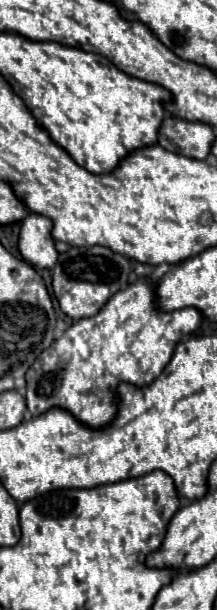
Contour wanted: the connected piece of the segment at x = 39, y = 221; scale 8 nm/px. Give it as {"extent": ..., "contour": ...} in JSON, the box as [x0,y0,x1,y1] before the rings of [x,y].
{"extent":[18,212,58,270],"contour":[[[30,212],[24,218],[18,234],[18,250],[22,258],[40,270],[50,270],[58,260],[58,252],[54,248],[50,232],[52,232],[52,220]]]}

